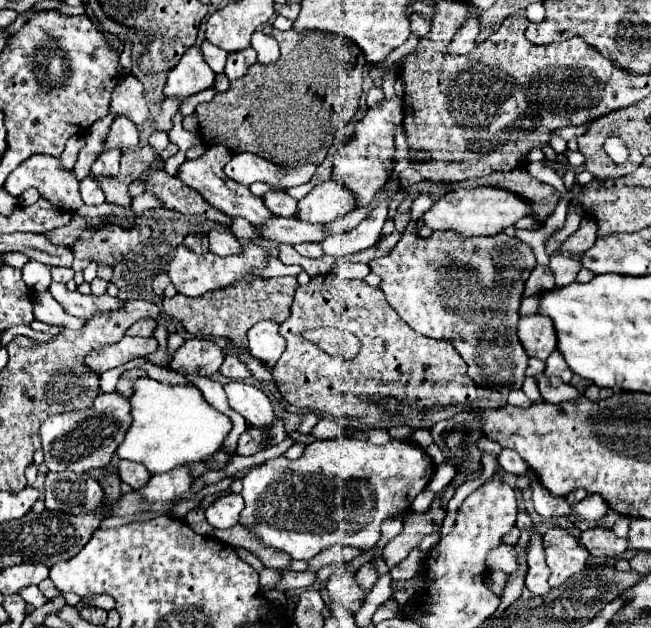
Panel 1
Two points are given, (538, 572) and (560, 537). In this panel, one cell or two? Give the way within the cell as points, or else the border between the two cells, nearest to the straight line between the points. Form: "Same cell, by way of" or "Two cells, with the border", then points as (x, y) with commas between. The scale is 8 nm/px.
Two cells, with the border (542, 537), (542, 543), (544, 546), (547, 566), (550, 568), (549, 584), (552, 587)

